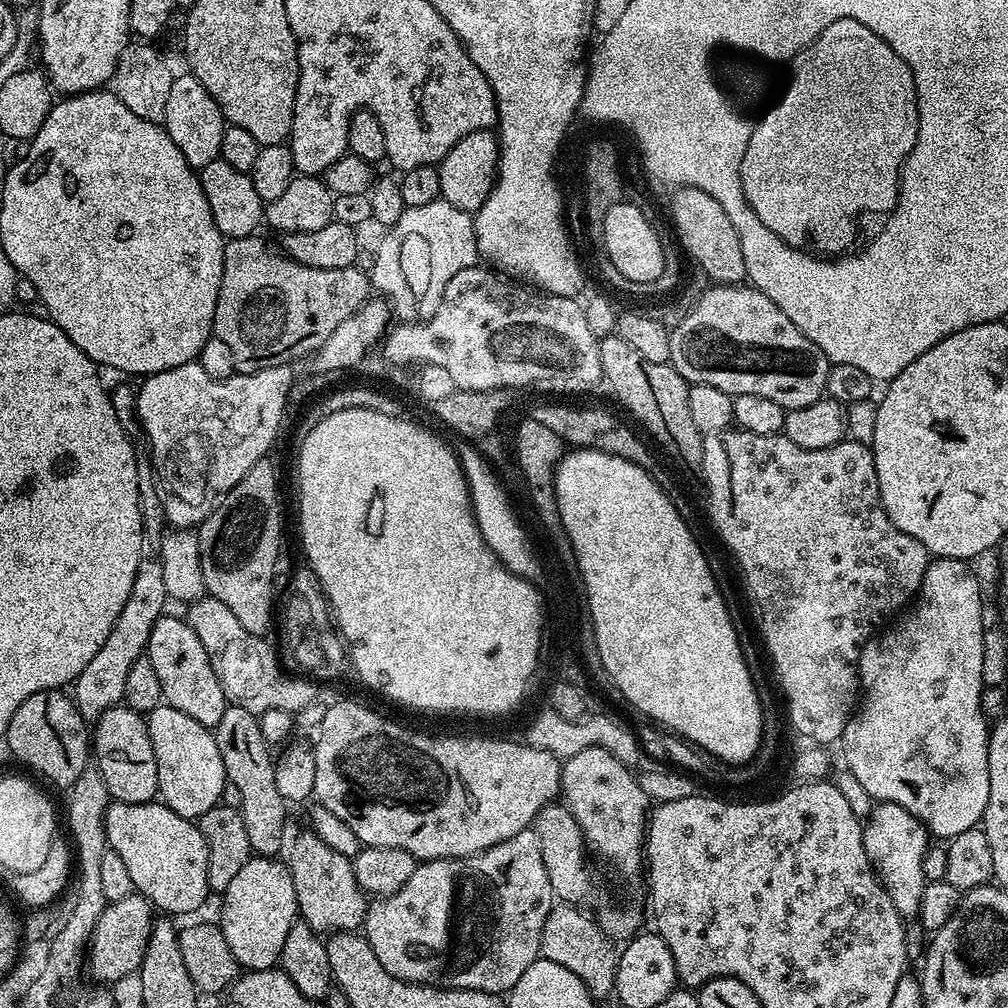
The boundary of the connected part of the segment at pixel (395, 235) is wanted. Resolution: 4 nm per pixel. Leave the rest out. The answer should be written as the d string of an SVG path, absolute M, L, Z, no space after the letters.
M439 199L427 206L407 208L375 249L371 285L388 300L399 321L427 323L437 313L442 294L454 275L479 261L475 219Z

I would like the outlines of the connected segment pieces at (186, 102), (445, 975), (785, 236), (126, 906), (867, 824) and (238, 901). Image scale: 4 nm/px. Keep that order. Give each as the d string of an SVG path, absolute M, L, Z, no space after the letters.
M191 74L183 75L177 75L170 86L162 127L174 142L174 146L182 150L182 158L186 158L188 165L199 170L220 159L226 121L218 102L210 98L206 86L202 86L202 82L198 82L198 78Z
M529 826L518 834L514 834L514 838L506 838L498 842L498 846L490 846L476 856L463 856L449 860L425 860L417 863L414 874L410 874L410 882L406 882L402 890L383 898L373 899L369 903L368 913L362 925L362 934L370 942L374 954L378 954L378 962L382 962L382 966L386 966L386 970L390 970L394 978L411 984L429 984L435 988L469 988L470 990L507 994L518 982L518 978L522 978L524 971L541 955L543 924L553 905L554 897L550 878L542 862L542 846L538 846L538 834L535 827Z
M839 20L822 30L820 37L809 44L791 63L796 67L796 76L792 76L792 88L784 92L784 100L772 109L764 124L756 130L749 144L748 154L744 162L744 185L747 192L746 202L755 204L759 212L762 226L766 230L774 230L778 238L782 238L792 248L811 249L813 253L823 254L828 258L835 258L847 253L856 236L856 216L863 212L891 213L896 207L896 199L900 193L900 169L904 166L904 159L910 154L914 142L918 138L918 110L916 109L916 87L914 74L910 66L890 48L870 26L862 26L857 20Z
M139 894L122 898L122 902L107 904L102 918L92 931L90 947L86 953L86 964L97 981L109 981L135 973L146 954L146 942L152 933L154 909L151 902Z
M881 803L873 807L863 825L866 854L879 875L880 883L890 894L890 902L894 902L900 916L915 917L920 911L920 899L926 883L924 858L930 847L928 829L917 816L902 810L902 806Z
M253 855L251 860L238 870L238 875L230 881L230 886L222 893L224 905L220 908L218 927L226 938L226 946L230 946L230 954L234 954L241 969L249 972L261 972L279 965L282 946L286 946L286 934L290 934L290 926L297 923L300 903L296 897L292 869L283 859L270 856Z

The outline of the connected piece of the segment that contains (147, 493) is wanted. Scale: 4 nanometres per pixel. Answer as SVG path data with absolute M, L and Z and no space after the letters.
M147 447L136 448L136 465L138 498L142 510L142 558L134 573L134 586L130 586L130 598L126 598L126 606L122 606L122 614L118 614L118 622L114 622L110 638L106 638L102 650L98 650L98 654L94 654L90 662L86 662L86 670L82 670L82 674L74 681L76 709L88 722L99 720L102 713L117 707L123 701L126 674L130 674L130 666L134 666L137 658L147 649L150 630L154 630L160 617L165 615L164 603L169 603L170 600L166 594L166 582L162 578L162 538L166 531L164 501Z

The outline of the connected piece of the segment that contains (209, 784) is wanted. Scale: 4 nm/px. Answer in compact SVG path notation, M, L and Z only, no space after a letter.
M166 703L147 713L146 719L158 766L159 799L174 810L174 814L193 822L199 821L206 810L221 803L226 783L215 731L202 726L202 722L194 722L190 714L182 714L182 710L174 710Z

